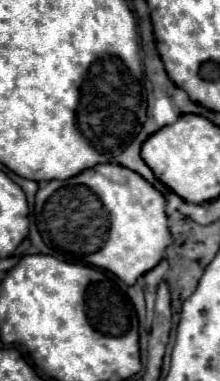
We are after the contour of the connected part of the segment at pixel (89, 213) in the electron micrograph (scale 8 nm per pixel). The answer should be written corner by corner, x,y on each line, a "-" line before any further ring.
119,163
95,165
65,181
41,183
35,195
35,219
45,245
53,251
57,259
107,269
117,275
125,285
135,285
141,275
151,271
161,261
163,251
171,243
163,195
139,173

